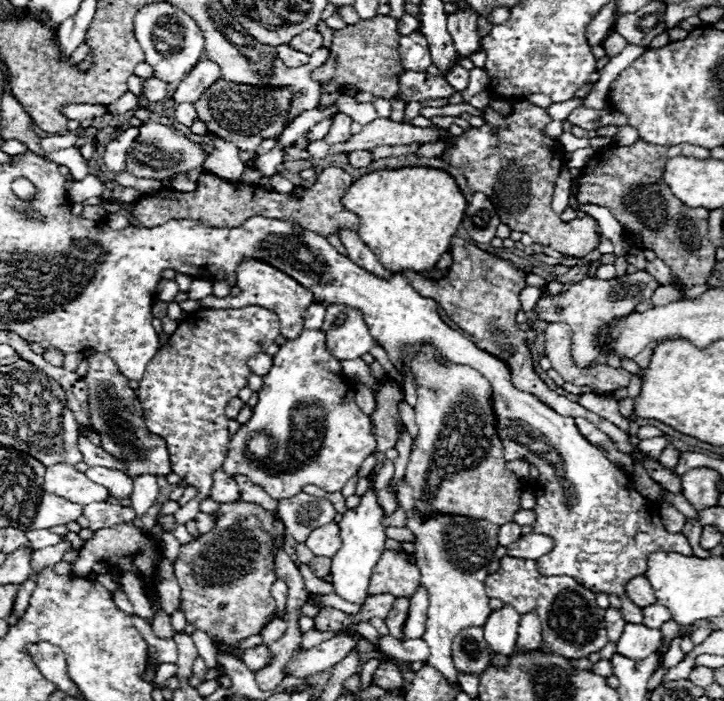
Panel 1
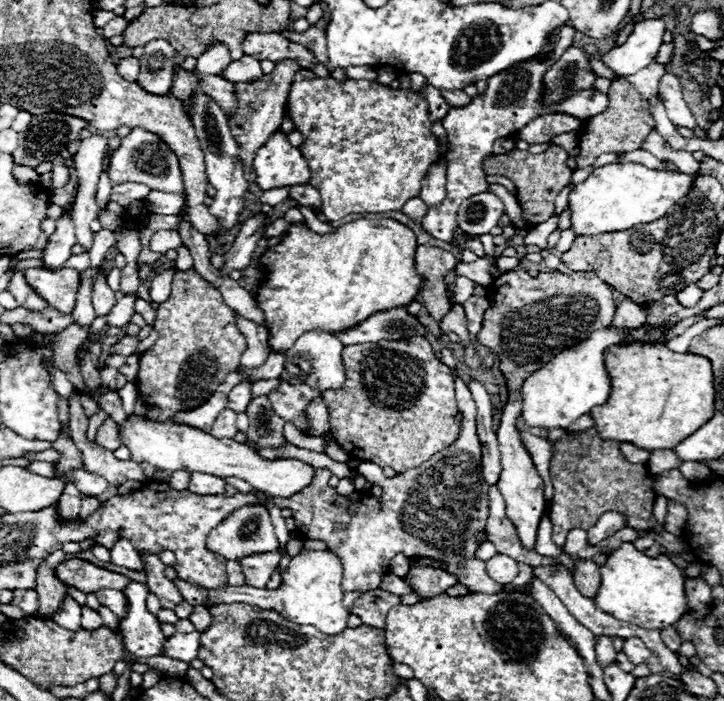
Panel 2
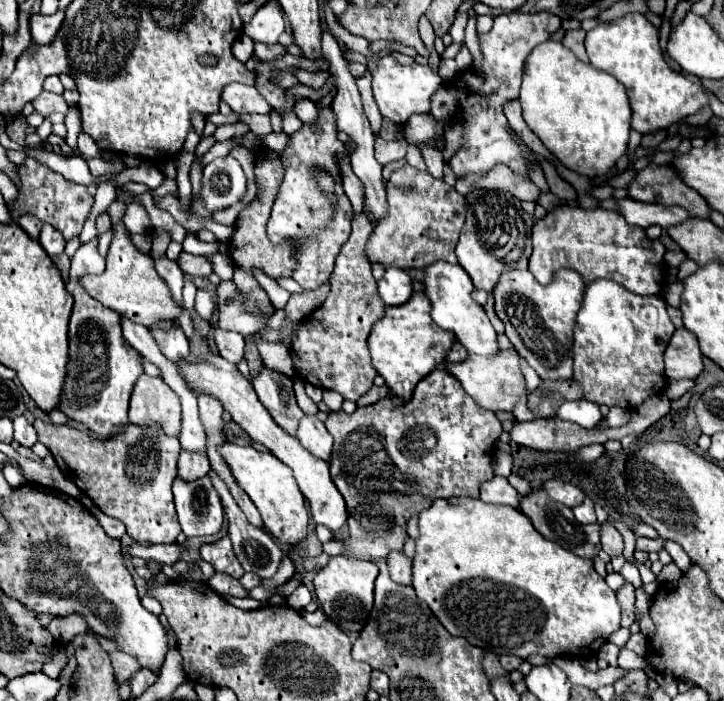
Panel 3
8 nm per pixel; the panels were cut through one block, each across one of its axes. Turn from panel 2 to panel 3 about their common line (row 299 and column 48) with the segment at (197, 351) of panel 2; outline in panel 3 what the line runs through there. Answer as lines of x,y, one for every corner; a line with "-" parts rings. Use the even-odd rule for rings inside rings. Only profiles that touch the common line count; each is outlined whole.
30,156
24,160
24,164
18,166
18,172
20,172
24,192
18,196
18,202
14,200
14,204
12,202
8,204
8,210
10,210
12,218
16,220
16,212
18,214
30,212
30,214
38,216
42,222
52,224
58,232
62,232
62,236
66,240
78,236
82,226
84,226
84,220
86,220
86,216
92,208
92,202
94,202
92,196
86,192
86,186
66,180
62,174
52,172
50,168
42,166
40,162
36,162

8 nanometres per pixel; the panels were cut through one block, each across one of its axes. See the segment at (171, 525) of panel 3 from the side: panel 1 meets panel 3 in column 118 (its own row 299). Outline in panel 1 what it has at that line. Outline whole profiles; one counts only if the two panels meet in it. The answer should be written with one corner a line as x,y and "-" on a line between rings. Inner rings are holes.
454,236
452,238
452,268
444,278
430,280
412,270
398,272
398,274
402,274
410,282
410,286
414,286
414,290
418,290
418,294
422,294
424,298
436,300
444,308
444,312
450,316
450,320
456,322
464,332
468,332
472,336
472,342
478,348
494,354
496,358
502,358
502,362
506,362
506,366
510,366
512,382
514,382
514,386
518,386
518,390
526,390
526,392
534,394
536,398
546,402
550,408
554,408
562,416
586,418
596,428
600,428
604,434
608,434
614,440
614,444
618,446
618,450
622,450
622,452
630,454
634,460
638,460
648,470
648,474
658,484
662,484
668,492
682,494
680,476
676,472
670,472
670,468
664,468
658,460
652,460
646,454
642,454
638,448
634,448
634,444
630,442
630,436
626,432
622,432
616,424
582,408
580,404
568,400
566,396
560,396
554,390
550,390
550,386
544,384
544,380
536,374
532,356
530,356
530,350
526,344
526,340
528,340
526,330
522,330
520,324
516,322
516,314
518,314
518,310
522,310
520,292
526,288
526,276
528,276
524,266
516,266
510,260
488,254
488,252
480,250
478,246
472,246
466,240

